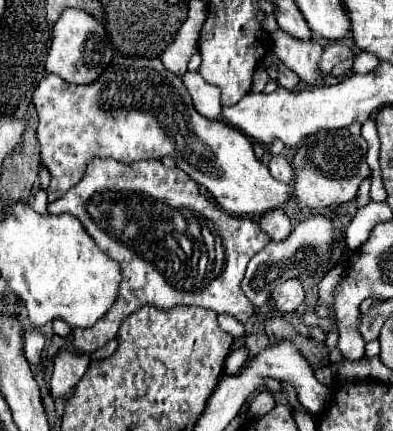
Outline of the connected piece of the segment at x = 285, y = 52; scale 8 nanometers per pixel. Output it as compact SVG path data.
M277 28L271 32L271 42L273 42L273 52L285 62L301 80L307 84L315 84L321 80L321 72L317 68L319 56L323 54L323 46L313 42L313 40L297 40Z

